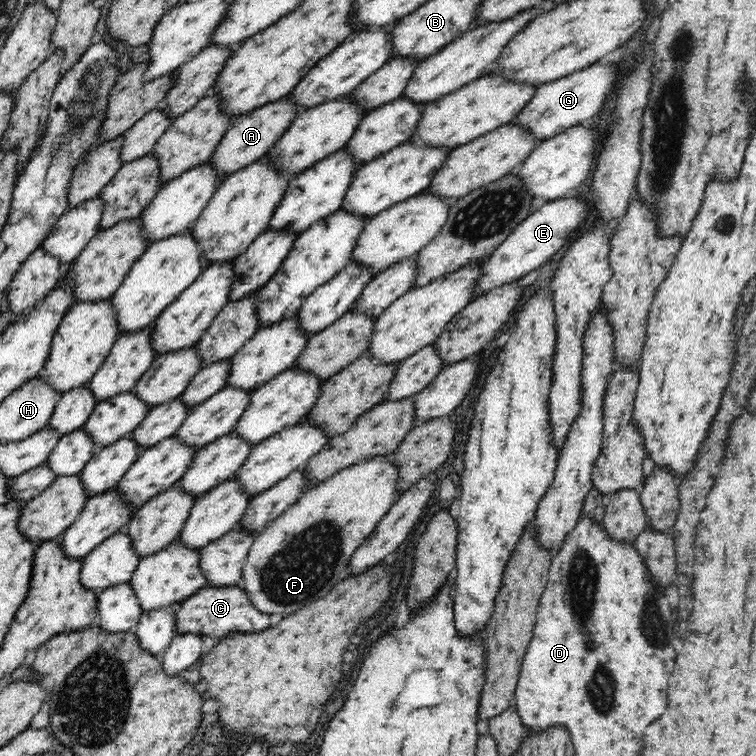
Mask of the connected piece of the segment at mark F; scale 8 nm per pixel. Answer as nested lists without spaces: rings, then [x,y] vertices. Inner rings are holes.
[[[392,454],[366,457],[359,461],[340,469],[330,478],[311,485],[292,506],[256,534],[244,562],[242,578],[237,583],[246,588],[252,603],[260,611],[272,614],[279,612],[284,616],[292,614],[306,604],[324,598],[340,580],[352,574],[352,554],[374,532],[378,522],[388,514],[388,510],[391,510],[403,493],[398,489],[400,467]]]

